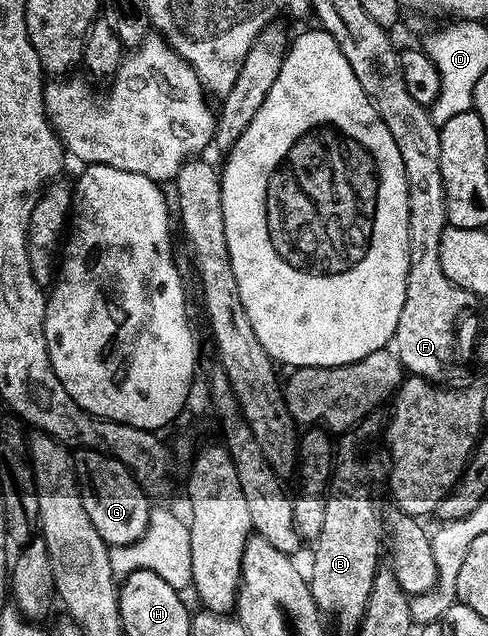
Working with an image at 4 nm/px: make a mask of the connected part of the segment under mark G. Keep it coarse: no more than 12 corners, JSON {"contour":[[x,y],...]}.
{"contour":[[75,456],[94,530],[113,548],[138,542],[150,500],[122,461]]}

